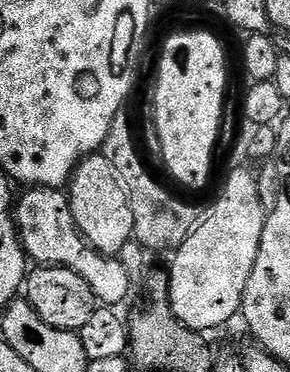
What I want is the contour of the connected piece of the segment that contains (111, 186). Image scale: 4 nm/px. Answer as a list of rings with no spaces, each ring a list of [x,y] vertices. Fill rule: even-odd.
[[[103,155],[85,157],[72,173],[66,192],[78,231],[99,253],[115,257],[128,241],[133,240],[134,211],[130,211],[126,187],[118,179],[118,171],[114,171],[114,163],[110,163],[110,159]]]

